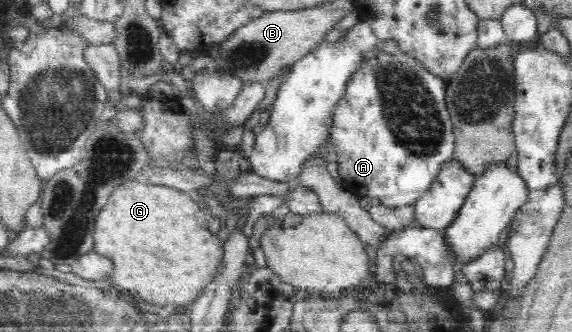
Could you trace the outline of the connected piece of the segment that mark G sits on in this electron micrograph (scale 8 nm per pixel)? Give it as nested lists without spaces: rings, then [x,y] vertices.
[[[132,179],[115,188],[106,206],[96,216],[92,251],[112,260],[114,268],[108,277],[119,291],[134,290],[145,302],[167,309],[190,306],[196,296],[213,282],[223,262],[223,244],[218,235],[208,229],[206,219],[188,192]]]

